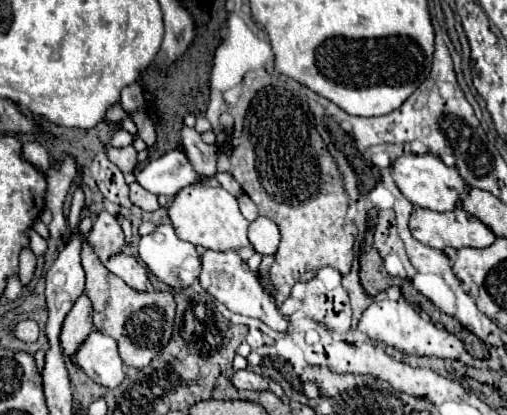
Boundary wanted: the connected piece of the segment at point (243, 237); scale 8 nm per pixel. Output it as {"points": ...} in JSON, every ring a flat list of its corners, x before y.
{"points":[[195,182,177,192,175,198,169,202,167,210,175,226,175,232,181,240,187,240,195,246,203,246,205,250,215,252,227,250,237,252,239,248,251,248,251,242,247,238,249,222,241,216,235,196,231,196,227,190,213,190,203,182]]}

